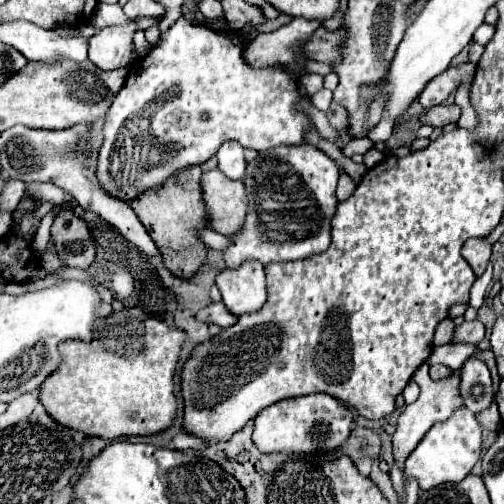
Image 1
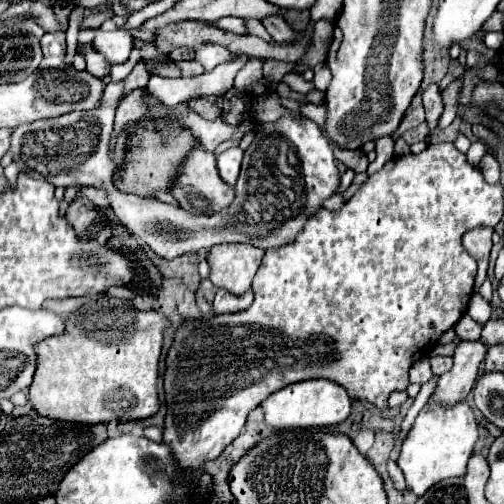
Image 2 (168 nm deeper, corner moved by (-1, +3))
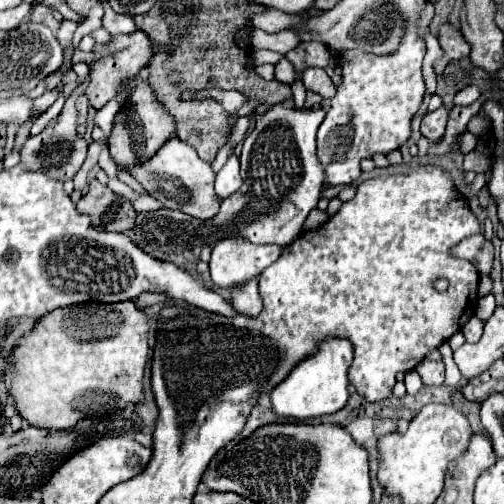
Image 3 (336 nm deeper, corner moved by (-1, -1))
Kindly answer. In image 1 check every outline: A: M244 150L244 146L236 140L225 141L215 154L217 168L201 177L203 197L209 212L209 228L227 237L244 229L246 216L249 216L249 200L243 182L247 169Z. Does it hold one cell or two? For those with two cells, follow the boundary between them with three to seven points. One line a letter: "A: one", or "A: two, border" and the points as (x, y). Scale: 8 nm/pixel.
A: two, border (216, 168), (229, 178), (242, 180)

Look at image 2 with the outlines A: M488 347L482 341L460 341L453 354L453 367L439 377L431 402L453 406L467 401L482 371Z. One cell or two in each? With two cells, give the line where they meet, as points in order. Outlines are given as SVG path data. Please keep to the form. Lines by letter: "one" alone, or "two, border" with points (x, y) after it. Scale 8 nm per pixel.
A: one

